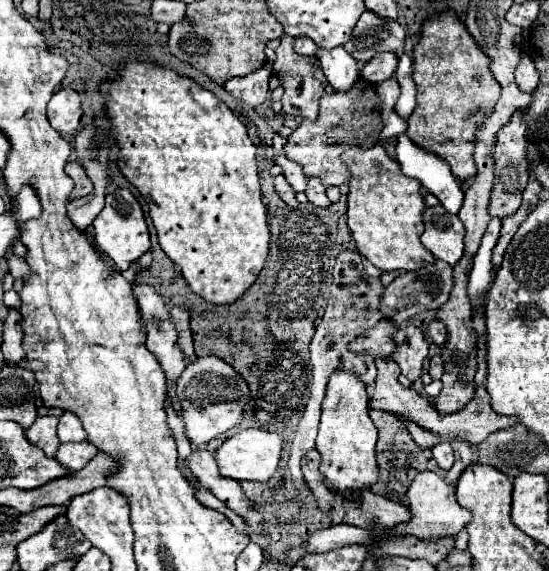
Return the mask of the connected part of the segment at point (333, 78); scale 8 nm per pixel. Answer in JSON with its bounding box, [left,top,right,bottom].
[317,46,359,92]

